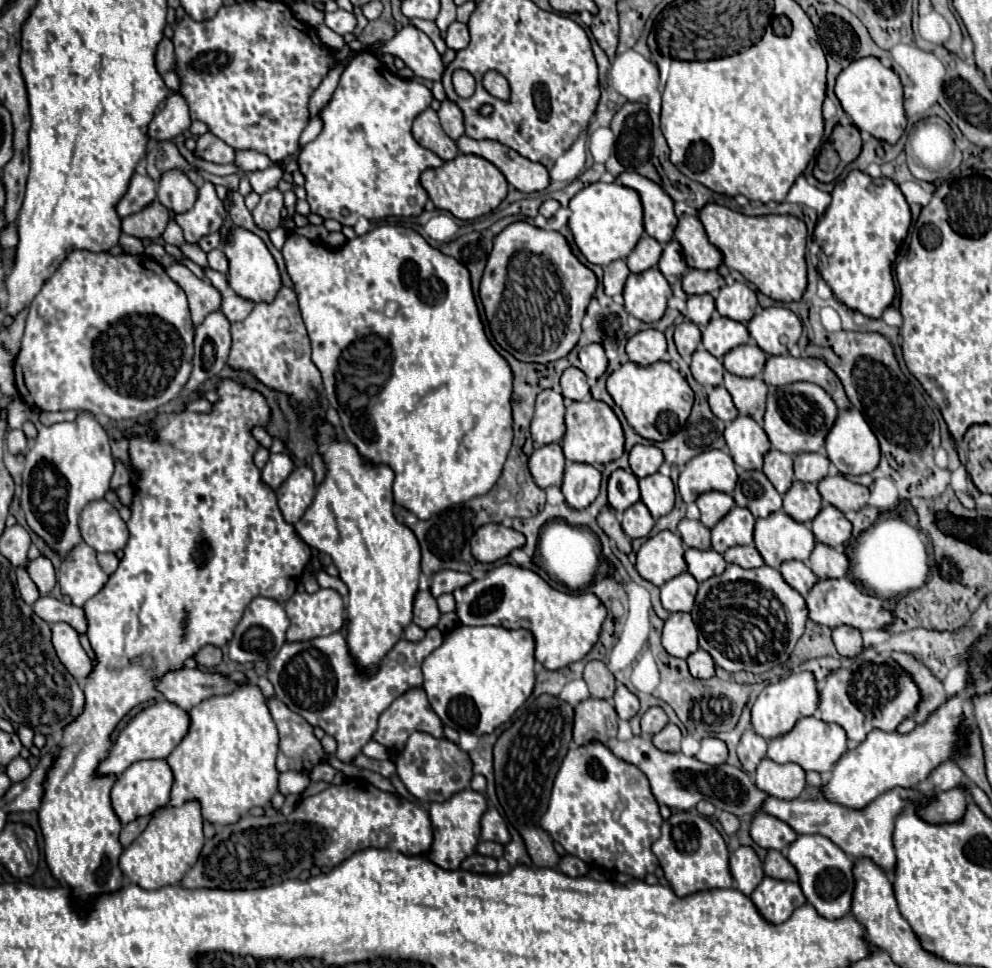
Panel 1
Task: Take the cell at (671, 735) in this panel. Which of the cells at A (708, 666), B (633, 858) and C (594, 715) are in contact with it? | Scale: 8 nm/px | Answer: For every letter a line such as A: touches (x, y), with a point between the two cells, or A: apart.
A: apart
B: apart
C: apart

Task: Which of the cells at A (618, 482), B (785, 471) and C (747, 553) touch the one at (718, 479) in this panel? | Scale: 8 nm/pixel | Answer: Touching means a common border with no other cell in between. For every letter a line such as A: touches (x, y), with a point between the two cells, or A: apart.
A: apart
B: apart
C: apart

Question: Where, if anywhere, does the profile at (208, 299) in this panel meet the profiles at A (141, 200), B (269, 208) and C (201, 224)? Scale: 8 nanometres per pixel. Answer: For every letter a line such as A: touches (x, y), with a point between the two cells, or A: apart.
A: apart
B: apart
C: apart

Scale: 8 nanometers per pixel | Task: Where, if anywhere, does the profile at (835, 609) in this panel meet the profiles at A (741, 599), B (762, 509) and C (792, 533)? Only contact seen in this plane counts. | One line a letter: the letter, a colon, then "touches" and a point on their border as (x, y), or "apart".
A: touches (805, 607)
B: apart
C: apart

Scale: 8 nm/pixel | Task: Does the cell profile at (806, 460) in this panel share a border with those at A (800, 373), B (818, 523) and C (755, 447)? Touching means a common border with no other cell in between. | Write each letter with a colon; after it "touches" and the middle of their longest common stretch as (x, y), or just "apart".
A: apart
B: apart
C: apart

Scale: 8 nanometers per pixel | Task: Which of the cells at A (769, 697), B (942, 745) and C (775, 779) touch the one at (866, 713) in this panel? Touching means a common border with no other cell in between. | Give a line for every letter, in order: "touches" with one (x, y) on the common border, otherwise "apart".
A: touches (817, 702)
B: touches (875, 729)
C: apart

